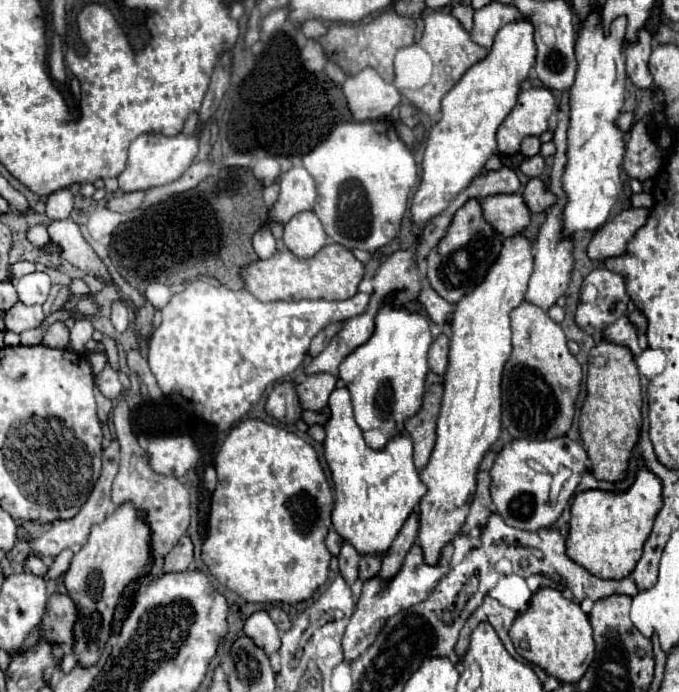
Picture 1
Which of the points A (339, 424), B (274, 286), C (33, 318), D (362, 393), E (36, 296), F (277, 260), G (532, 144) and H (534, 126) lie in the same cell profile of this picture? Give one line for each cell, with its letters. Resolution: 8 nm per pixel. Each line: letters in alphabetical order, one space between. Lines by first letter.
A
B F
C
D
E
G
H

